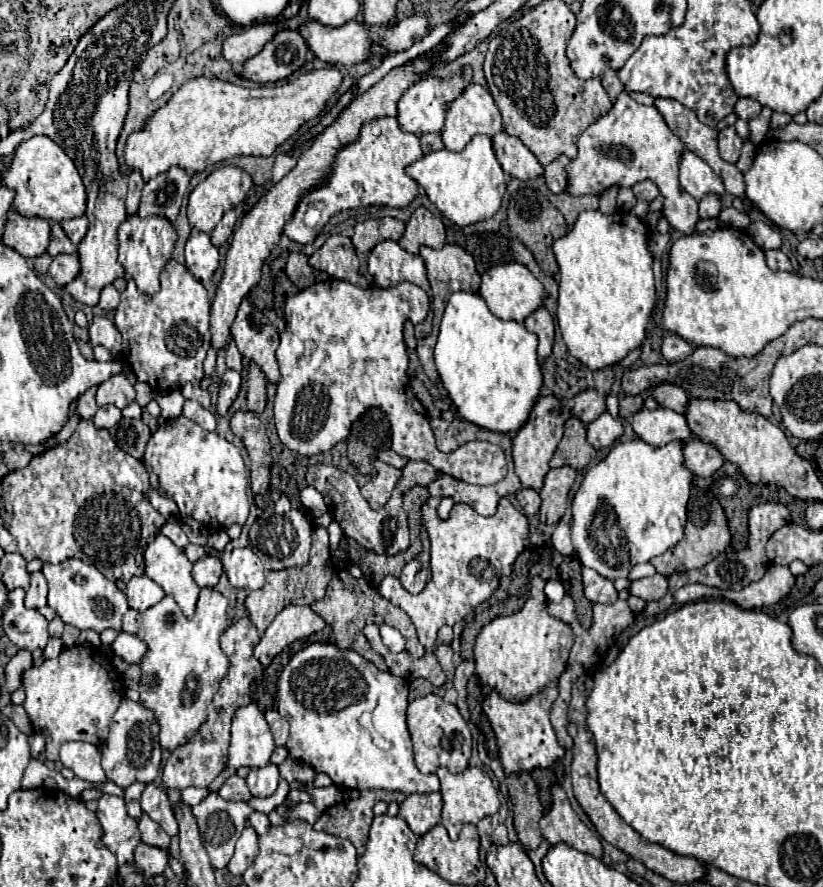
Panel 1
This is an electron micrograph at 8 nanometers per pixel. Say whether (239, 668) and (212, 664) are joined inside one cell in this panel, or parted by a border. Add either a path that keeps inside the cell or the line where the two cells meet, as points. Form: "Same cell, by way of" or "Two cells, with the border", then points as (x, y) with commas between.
Two cells, with the border (209, 704), (213, 701), (213, 696), (218, 691), (222, 679), (228, 674), (230, 662), (228, 656), (222, 651), (219, 640), (222, 633), (229, 627)

